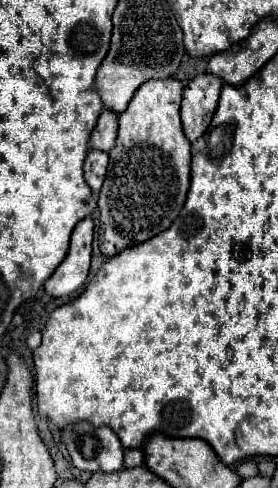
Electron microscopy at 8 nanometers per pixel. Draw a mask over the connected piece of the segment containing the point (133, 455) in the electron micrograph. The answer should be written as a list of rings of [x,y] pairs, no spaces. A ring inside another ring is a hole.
[[[125,450],[125,468],[145,466],[145,454],[141,450]]]

